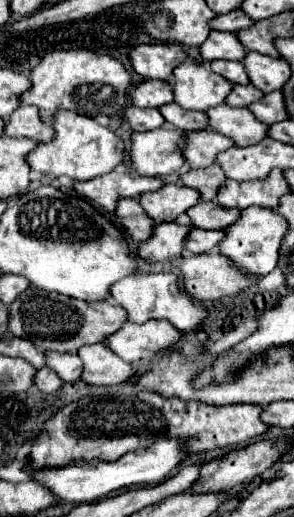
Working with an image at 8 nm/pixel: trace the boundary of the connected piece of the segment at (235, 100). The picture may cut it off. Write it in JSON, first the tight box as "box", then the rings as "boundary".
{"box":[227,84,263,106],"boundary":[[[235,84],[233,92],[227,96],[227,104],[229,106],[249,106],[253,100],[259,100],[263,96],[261,90],[257,90],[253,84]]]}

